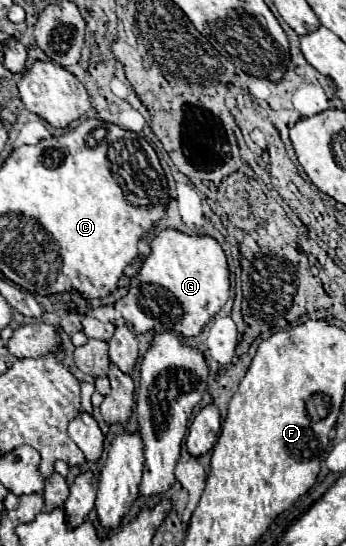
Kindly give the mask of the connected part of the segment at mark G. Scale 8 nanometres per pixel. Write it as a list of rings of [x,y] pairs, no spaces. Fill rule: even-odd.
[[[175,228],[161,230],[151,240],[151,254],[137,276],[131,278],[127,296],[113,304],[133,324],[135,332],[173,330],[197,336],[203,326],[225,306],[229,294],[229,268],[221,244],[213,236],[185,234]]]

